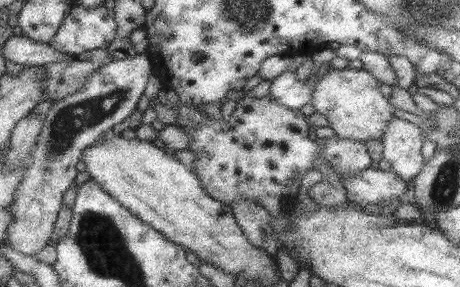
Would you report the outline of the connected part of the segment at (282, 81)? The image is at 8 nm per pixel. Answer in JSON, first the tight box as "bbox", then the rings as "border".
{"bbox":[268,54,314,110],"border":[[[301,54],[292,57],[292,64],[285,73],[271,81],[268,96],[279,105],[299,110],[312,100],[314,87],[297,80],[297,69],[301,67]]]}

